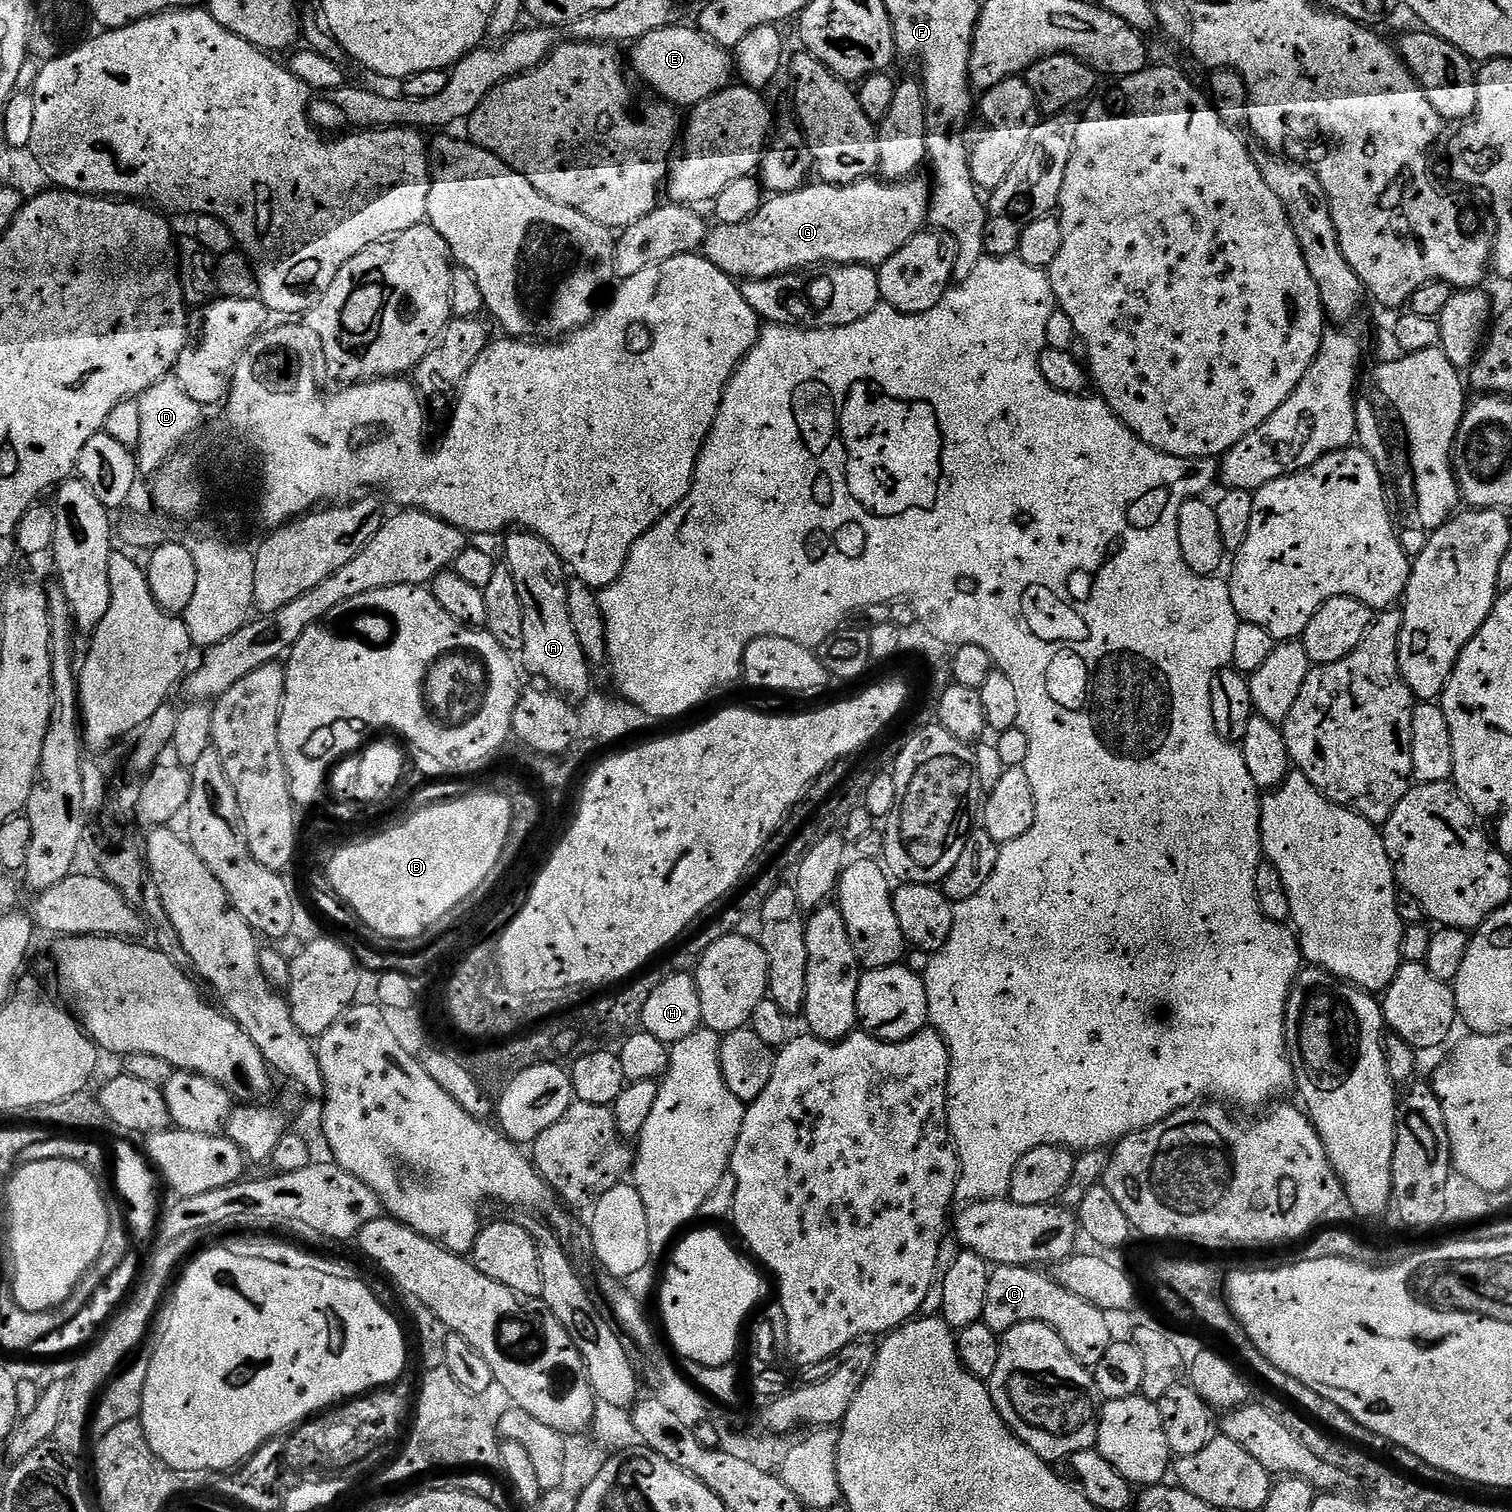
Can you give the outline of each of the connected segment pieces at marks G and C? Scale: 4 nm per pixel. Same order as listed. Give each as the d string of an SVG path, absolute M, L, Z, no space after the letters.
M869 178L867 180L859 180L853 184L826 184L823 182L805 183L803 188L795 188L792 192L781 192L772 194L761 204L760 209L754 213L746 222L734 222L733 224L717 223L715 227L709 231L708 237L704 240L702 255L710 262L714 262L714 266L718 266L718 270L722 270L726 275L731 276L737 282L745 280L765 280L771 276L784 276L788 272L799 272L801 270L811 270L817 266L827 266L829 264L866 264L869 266L879 266L886 263L894 254L898 254L898 250L902 250L902 246L906 246L906 242L910 242L910 238L914 238L925 227L928 219L928 207L932 201L932 184L929 181L920 180L921 178L909 178L899 182L885 182L880 178Z
M1001 1264L993 1267L988 1273L983 1324L997 1334L1003 1334L1022 1322L1042 1322L1054 1329L1062 1342L1066 1342L1066 1350L1070 1350L1080 1364L1096 1365L1114 1343L1109 1313L1078 1298L1078 1294L1070 1294L1070 1290L1044 1272L1047 1271L1032 1266L1023 1268Z

